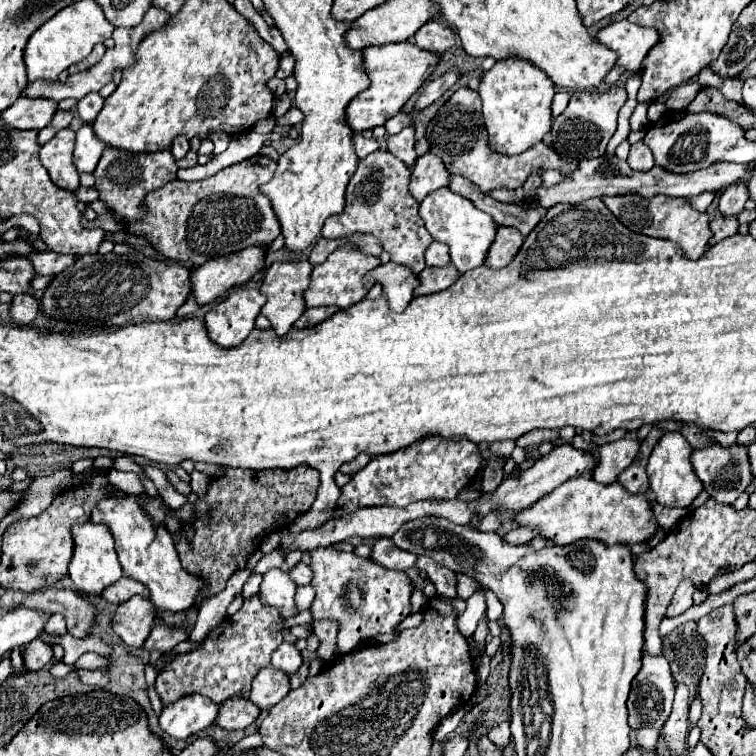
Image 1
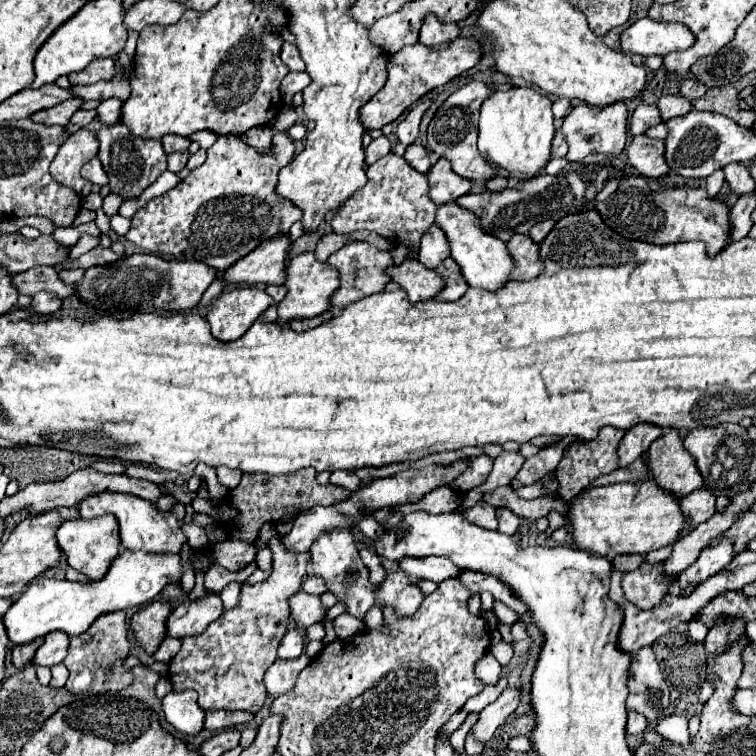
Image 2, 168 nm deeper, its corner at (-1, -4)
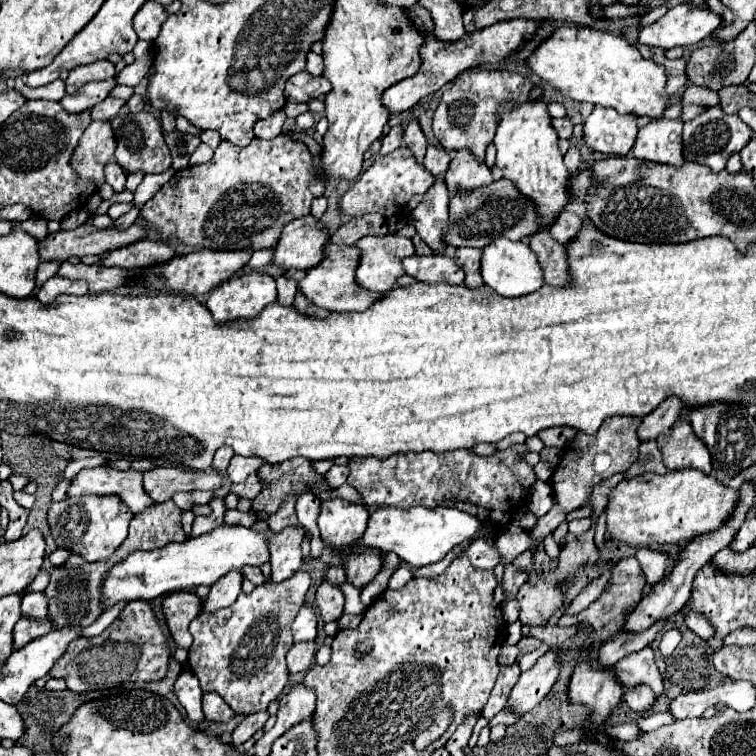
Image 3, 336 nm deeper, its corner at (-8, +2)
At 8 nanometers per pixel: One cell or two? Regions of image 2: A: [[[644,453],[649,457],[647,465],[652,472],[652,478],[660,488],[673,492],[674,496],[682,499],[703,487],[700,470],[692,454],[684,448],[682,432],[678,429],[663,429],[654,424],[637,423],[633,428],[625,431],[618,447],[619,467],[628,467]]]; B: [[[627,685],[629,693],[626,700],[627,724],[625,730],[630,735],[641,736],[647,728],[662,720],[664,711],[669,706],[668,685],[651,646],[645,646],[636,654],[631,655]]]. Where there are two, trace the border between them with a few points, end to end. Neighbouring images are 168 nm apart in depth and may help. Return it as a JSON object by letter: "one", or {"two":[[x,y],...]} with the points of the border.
{"A":{"two":[[665,429],[650,445],[647,452]]},"B":{"two":[[627,711],[638,711],[650,726]]}}

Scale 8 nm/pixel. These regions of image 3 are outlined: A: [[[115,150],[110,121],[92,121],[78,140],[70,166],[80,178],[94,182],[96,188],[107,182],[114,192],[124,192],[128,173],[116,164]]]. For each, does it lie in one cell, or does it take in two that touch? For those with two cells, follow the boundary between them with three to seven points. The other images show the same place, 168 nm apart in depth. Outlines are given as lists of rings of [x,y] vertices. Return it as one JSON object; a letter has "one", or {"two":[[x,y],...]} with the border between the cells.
{"A":{"two":[[115,162],[110,161],[103,168],[105,182]]}}

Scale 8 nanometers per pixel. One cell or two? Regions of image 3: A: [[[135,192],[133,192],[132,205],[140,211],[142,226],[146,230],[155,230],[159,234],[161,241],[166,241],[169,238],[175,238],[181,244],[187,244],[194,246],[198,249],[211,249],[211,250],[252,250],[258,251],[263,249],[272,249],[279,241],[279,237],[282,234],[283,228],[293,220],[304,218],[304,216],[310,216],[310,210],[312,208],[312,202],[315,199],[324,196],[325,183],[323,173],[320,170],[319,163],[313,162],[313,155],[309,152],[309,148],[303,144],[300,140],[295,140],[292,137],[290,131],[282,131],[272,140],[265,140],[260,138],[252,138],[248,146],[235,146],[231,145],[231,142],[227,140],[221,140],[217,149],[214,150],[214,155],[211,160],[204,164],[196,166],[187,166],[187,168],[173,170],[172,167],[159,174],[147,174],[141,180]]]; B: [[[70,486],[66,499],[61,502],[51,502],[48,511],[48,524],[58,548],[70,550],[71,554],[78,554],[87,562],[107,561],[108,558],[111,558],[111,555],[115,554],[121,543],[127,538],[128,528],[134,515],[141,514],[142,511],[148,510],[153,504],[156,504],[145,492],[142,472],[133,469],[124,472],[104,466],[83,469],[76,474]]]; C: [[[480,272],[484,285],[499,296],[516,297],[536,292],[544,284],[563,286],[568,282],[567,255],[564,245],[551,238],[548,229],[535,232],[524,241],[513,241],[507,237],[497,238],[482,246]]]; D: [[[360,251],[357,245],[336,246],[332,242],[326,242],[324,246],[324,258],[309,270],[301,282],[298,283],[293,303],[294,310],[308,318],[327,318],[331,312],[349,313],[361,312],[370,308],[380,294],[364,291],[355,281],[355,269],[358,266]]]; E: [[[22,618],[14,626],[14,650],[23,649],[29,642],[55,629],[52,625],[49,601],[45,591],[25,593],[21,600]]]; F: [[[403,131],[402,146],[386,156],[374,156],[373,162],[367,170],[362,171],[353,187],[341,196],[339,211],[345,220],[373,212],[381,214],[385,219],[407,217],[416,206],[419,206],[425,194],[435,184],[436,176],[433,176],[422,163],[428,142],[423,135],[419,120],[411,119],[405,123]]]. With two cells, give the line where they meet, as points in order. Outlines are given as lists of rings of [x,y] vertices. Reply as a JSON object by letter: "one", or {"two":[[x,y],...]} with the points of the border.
{"A":{"two":[[176,171],[142,206],[140,211]]},"B":{"two":[[68,497],[85,494],[116,495],[133,515]]},"C":{"two":[[525,240],[536,256],[544,282]]},"D":{"two":[[299,293],[302,293],[316,305],[330,312]]},"E":{"two":[[22,617],[36,619],[49,621]]},"F":{"two":[[403,144],[412,153],[414,158],[421,163]]}}

